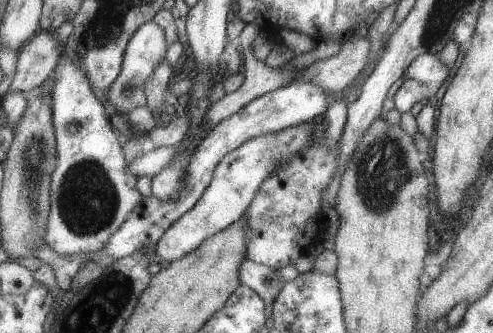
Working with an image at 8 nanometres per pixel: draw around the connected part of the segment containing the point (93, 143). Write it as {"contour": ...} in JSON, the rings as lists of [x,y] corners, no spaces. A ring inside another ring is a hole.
{"contour":[[[59,42],[59,45],[60,45],[60,46],[61,46],[61,55],[60,55],[60,56],[59,56],[59,57],[58,57],[58,60],[57,60],[57,63],[56,63],[56,67],[55,67],[55,68],[54,68],[54,70],[53,70],[53,72],[52,72],[52,78],[54,78],[54,80],[53,80],[53,87],[52,87],[52,88],[51,88],[51,94],[50,94],[50,103],[51,103],[51,121],[52,121],[52,124],[53,124],[53,129],[54,129],[54,132],[55,132],[55,149],[56,149],[56,154],[57,154],[57,155],[56,155],[56,158],[57,158],[57,159],[56,159],[56,164],[55,164],[55,167],[54,167],[54,170],[53,170],[53,171],[52,171],[52,172],[51,172],[51,181],[50,181],[50,184],[49,184],[49,215],[48,215],[48,218],[47,218],[47,225],[46,225],[46,230],[45,230],[45,233],[44,233],[44,236],[43,236],[43,237],[44,237],[44,240],[45,240],[45,244],[46,244],[46,245],[47,245],[47,246],[48,246],[48,247],[50,247],[50,248],[51,248],[51,249],[52,249],[52,250],[53,250],[53,251],[54,251],[54,252],[55,252],[55,253],[58,253],[58,254],[59,254],[59,255],[77,255],[77,254],[78,254],[78,253],[84,253],[84,254],[86,254],[86,253],[89,253],[89,252],[100,252],[100,250],[101,250],[101,248],[102,248],[102,247],[103,247],[103,246],[104,246],[104,245],[105,245],[105,244],[106,244],[106,242],[108,242],[108,239],[109,239],[109,238],[110,238],[110,235],[111,235],[111,234],[114,234],[114,231],[115,231],[115,230],[118,230],[118,227],[119,227],[119,226],[120,226],[120,225],[121,225],[121,224],[122,224],[122,223],[123,223],[123,222],[124,222],[124,221],[125,221],[125,220],[126,220],[126,217],[127,217],[127,216],[128,216],[128,215],[129,215],[129,212],[130,212],[130,211],[131,211],[131,210],[132,210],[132,209],[134,209],[134,208],[135,208],[135,207],[136,207],[136,206],[137,206],[137,205],[138,205],[138,204],[139,204],[139,203],[140,203],[140,202],[141,202],[141,198],[142,198],[142,197],[143,197],[143,196],[142,196],[142,195],[140,195],[140,193],[138,193],[138,190],[137,190],[137,189],[136,189],[136,188],[135,188],[135,187],[134,187],[134,184],[136,184],[136,179],[137,179],[137,178],[136,178],[136,177],[135,177],[135,176],[134,176],[134,175],[133,175],[133,174],[132,174],[132,173],[131,173],[131,172],[130,172],[130,171],[129,171],[129,170],[128,170],[128,169],[127,169],[127,162],[126,162],[126,161],[125,161],[125,158],[124,158],[124,155],[123,155],[123,152],[122,152],[122,149],[121,149],[121,138],[120,138],[120,136],[118,136],[118,134],[117,134],[117,133],[115,133],[115,132],[113,132],[113,131],[112,131],[112,126],[111,126],[111,124],[110,124],[110,122],[109,122],[109,119],[106,119],[106,116],[104,116],[104,109],[103,109],[103,108],[102,108],[102,99],[101,99],[101,98],[100,98],[100,96],[99,96],[99,95],[98,95],[98,94],[96,94],[96,93],[95,93],[95,92],[94,92],[94,90],[92,90],[92,89],[91,89],[91,88],[90,88],[90,86],[89,86],[89,84],[88,84],[88,82],[87,82],[87,78],[86,78],[86,77],[85,77],[85,74],[84,74],[84,72],[83,72],[83,71],[82,71],[82,69],[81,69],[81,68],[80,68],[80,65],[79,65],[79,67],[78,67],[78,68],[76,68],[76,66],[74,66],[74,64],[72,64],[72,62],[69,62],[69,60],[67,60],[67,59],[65,59],[65,57],[64,57],[64,55],[63,55],[63,47],[62,47],[62,45],[61,45],[61,43],[60,43],[60,42]],[[70,122],[76,122],[76,123],[78,123],[78,125],[79,125],[79,126],[78,126],[78,130],[76,130],[76,132],[70,132],[70,131],[69,131],[69,130],[68,130],[68,124],[70,124]]]}

